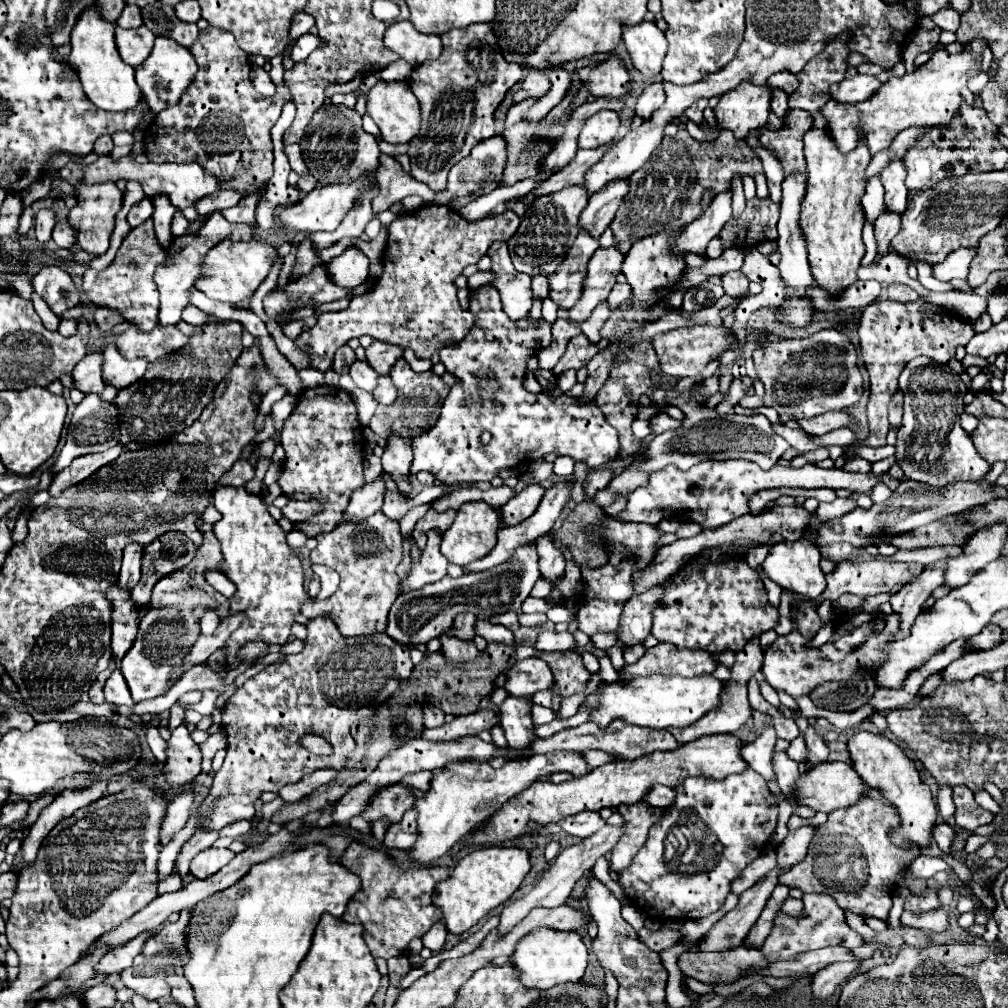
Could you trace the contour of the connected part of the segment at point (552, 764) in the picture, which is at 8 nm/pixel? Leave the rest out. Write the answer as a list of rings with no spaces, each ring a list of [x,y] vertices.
[[[552,752],[544,756],[530,756],[516,762],[506,762],[502,768],[492,768],[490,764],[448,764],[444,772],[438,772],[432,780],[430,792],[416,802],[416,824],[418,840],[408,852],[408,858],[416,864],[428,866],[430,862],[444,856],[458,840],[468,836],[480,822],[484,822],[492,812],[500,810],[512,796],[530,788],[542,776],[554,772],[570,772],[580,777],[588,774],[588,764],[580,752]]]

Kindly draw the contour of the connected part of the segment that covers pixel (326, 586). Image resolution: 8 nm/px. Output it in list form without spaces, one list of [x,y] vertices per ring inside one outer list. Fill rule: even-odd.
[[[312,564],[312,570],[314,570],[314,574],[320,576],[320,584],[322,584],[322,590],[320,590],[320,594],[318,594],[316,598],[318,598],[318,600],[324,600],[324,598],[332,596],[332,594],[336,592],[338,580],[340,580],[340,578],[336,576],[336,572],[334,572],[332,568],[320,566],[320,564]]]

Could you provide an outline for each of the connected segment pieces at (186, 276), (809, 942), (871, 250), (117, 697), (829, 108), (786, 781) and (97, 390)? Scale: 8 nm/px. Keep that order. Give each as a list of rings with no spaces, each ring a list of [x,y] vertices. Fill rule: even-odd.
[[[214,212],[208,218],[208,224],[204,224],[204,232],[200,236],[180,236],[172,242],[168,258],[162,266],[156,268],[154,282],[160,292],[160,312],[158,312],[158,326],[168,326],[168,324],[178,324],[182,310],[188,306],[188,290],[194,286],[196,276],[200,276],[200,264],[202,256],[214,248],[220,240],[252,240],[252,228],[244,228],[244,224],[228,224],[220,212]]]
[[[804,896],[804,914],[800,918],[784,916],[778,912],[774,920],[774,928],[770,936],[764,942],[764,956],[768,960],[790,960],[796,958],[802,952],[824,948],[824,946],[846,946],[846,948],[856,948],[862,946],[862,936],[856,934],[844,920],[842,908],[830,900],[830,896]]]
[[[865,221],[862,231],[862,239],[865,244],[866,254],[862,259],[861,266],[866,266],[873,262],[877,255],[877,244],[874,237],[874,225]]]
[[[116,668],[108,680],[106,680],[106,686],[104,686],[104,694],[106,694],[106,700],[112,702],[112,704],[124,704],[124,706],[134,706],[134,700],[128,692],[128,686],[126,686],[126,680],[120,672],[120,668]]]
[[[974,40],[960,54],[948,54],[946,50],[936,50],[932,60],[924,66],[906,74],[904,78],[892,78],[882,84],[868,100],[860,104],[836,104],[826,102],[822,106],[822,116],[828,120],[828,132],[842,154],[852,152],[860,140],[866,140],[870,154],[876,154],[892,144],[892,140],[906,128],[926,128],[928,124],[942,122],[948,124],[950,118],[962,104],[960,90],[970,78],[980,74],[984,40]]]
[[[774,752],[774,756],[772,756],[772,768],[774,768],[776,782],[778,782],[780,790],[784,794],[786,792],[792,794],[792,784],[796,782],[796,776],[800,776],[798,762],[790,760],[786,752]]]
[[[92,352],[92,354],[84,356],[84,360],[80,360],[72,372],[74,388],[84,394],[98,394],[104,402],[112,402],[116,398],[118,390],[104,384],[100,364],[102,364],[100,352]]]

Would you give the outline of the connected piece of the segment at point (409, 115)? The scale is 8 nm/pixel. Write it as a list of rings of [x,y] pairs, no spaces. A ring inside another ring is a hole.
[[[378,80],[366,94],[366,114],[372,116],[376,126],[380,128],[380,138],[390,144],[406,144],[416,136],[416,128],[420,126],[420,104],[408,84],[404,82],[384,82]]]

